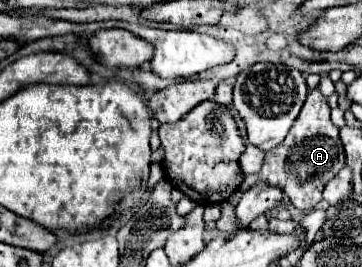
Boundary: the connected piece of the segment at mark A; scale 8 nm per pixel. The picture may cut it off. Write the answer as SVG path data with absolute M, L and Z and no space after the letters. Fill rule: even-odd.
M317 88L309 90L301 114L293 122L287 138L277 148L265 154L263 168L257 174L245 174L239 190L245 192L257 182L267 182L271 186L281 188L281 192L291 200L295 208L313 208L321 200L325 184L345 166L345 150L339 140L339 128L331 122L329 112L331 108L327 104L327 98Z

